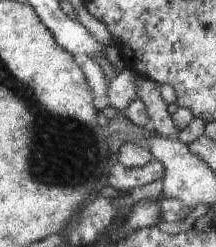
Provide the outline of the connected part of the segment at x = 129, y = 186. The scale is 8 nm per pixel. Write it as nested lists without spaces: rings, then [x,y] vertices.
[[[154,158],[148,164],[138,168],[126,168],[116,163],[110,172],[109,185],[123,192],[132,192],[160,179],[163,172],[161,163]]]

